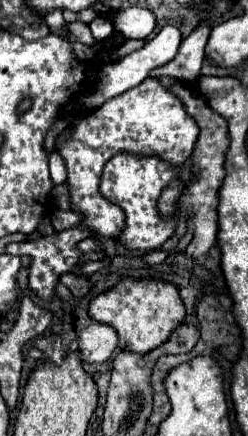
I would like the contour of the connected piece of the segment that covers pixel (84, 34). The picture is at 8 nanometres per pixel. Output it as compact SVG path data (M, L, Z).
M73 21L73 23L67 23L69 31L81 41L81 43L95 43L91 39L91 31L89 31L89 25L87 23L81 23L81 21Z

